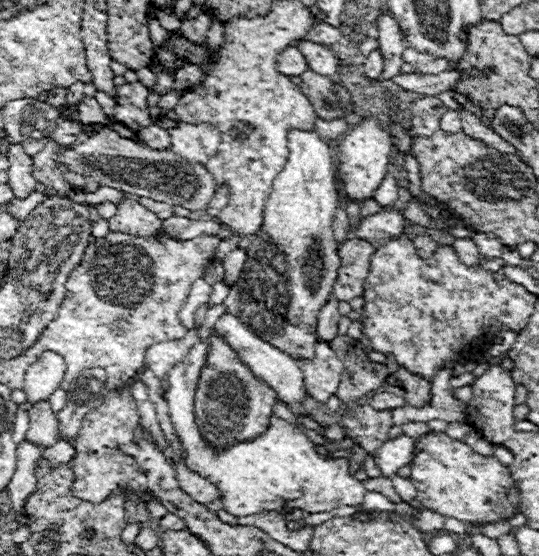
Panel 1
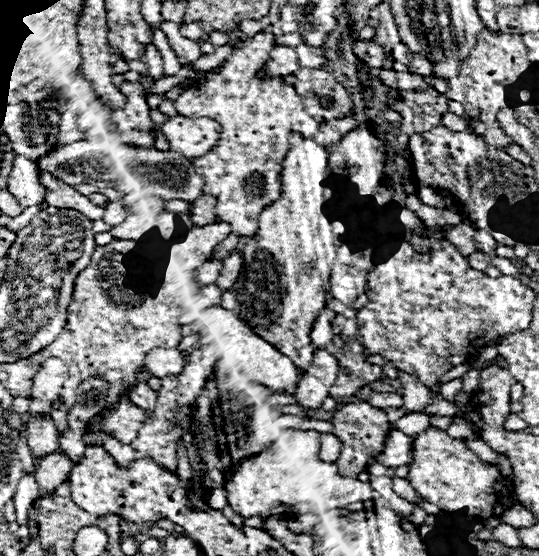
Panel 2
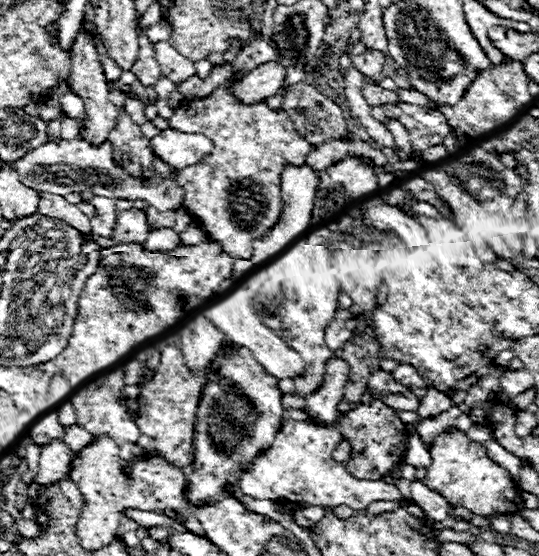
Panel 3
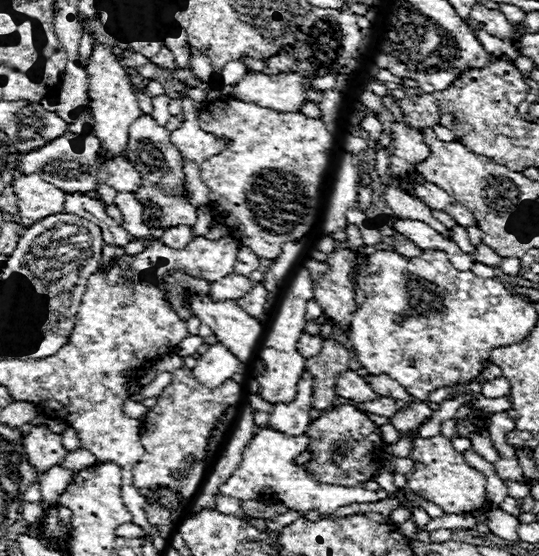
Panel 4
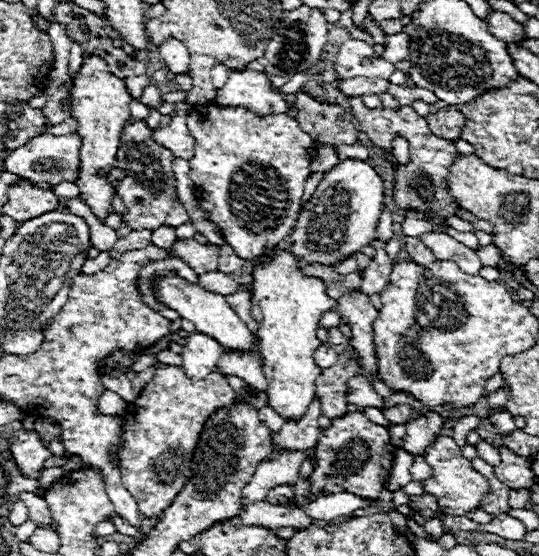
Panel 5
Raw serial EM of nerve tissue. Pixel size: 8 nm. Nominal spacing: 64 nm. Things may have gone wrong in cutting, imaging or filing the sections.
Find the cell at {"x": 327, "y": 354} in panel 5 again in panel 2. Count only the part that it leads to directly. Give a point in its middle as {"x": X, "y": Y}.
{"x": 322, "y": 333}

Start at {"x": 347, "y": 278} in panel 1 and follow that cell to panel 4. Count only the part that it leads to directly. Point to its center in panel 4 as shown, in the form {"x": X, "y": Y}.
{"x": 335, "y": 293}

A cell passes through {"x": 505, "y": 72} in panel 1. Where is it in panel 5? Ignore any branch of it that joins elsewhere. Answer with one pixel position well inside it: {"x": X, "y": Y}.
{"x": 503, "y": 124}

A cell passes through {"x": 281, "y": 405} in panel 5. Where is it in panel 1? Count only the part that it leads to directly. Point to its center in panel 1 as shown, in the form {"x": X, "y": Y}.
{"x": 290, "y": 268}

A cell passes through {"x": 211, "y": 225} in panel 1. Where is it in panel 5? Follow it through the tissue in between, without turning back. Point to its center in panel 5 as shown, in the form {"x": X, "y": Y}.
{"x": 166, "y": 237}

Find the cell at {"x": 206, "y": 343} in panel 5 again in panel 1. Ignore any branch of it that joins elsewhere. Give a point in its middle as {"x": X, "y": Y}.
{"x": 265, "y": 474}

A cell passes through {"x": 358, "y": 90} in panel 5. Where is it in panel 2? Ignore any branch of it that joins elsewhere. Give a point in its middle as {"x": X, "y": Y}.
{"x": 397, "y": 80}

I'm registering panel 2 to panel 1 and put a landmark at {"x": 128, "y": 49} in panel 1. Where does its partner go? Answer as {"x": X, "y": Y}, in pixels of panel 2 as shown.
{"x": 125, "y": 44}

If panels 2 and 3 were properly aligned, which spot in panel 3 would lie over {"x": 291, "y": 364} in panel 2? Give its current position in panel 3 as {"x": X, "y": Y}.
{"x": 305, "y": 359}

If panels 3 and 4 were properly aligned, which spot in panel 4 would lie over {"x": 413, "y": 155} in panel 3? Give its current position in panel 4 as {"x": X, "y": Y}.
{"x": 398, "y": 132}

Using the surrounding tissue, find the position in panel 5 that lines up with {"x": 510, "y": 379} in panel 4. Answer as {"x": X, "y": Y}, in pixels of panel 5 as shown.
{"x": 518, "y": 382}

